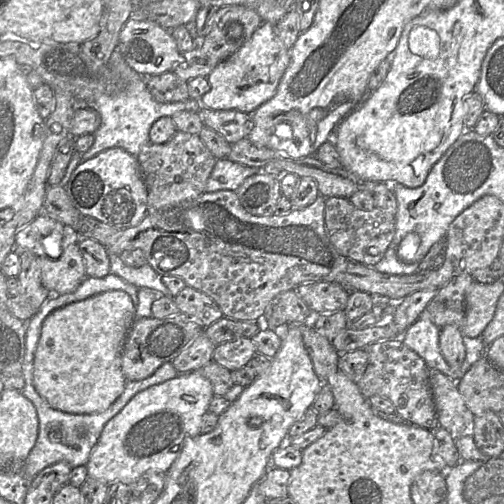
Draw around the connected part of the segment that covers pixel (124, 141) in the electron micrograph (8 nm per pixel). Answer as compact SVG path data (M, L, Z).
M141 76L141 80L129 80L127 88L121 92L117 94L102 95L93 102L93 109L95 109L101 117L100 126L93 133L94 143L91 148L83 154L80 154L77 151L74 152L60 185L67 185L71 174L82 161L91 159L106 149L120 147L137 157L141 148L150 142L150 128L156 120L163 116L172 117L175 113L184 110L197 112L199 114L202 107L201 99L188 99L186 101L173 103L158 102L148 90L144 76Z

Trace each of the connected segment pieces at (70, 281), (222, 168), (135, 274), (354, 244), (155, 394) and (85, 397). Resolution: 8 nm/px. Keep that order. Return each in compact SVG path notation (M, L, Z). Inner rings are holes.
M77 237L62 239L63 251L58 259L37 257L42 282L51 295L72 292L87 277L77 240Z
M216 159L213 170L206 182L205 192L219 190L237 190L244 180L252 175L263 172L263 168L243 165L224 159Z
M108 253L108 256L110 260L110 273L119 276L137 288L150 288L157 291L160 296L170 296L169 290L162 282L162 276L149 263L141 267L130 267L124 264L120 255Z
M345 197L326 198L324 221L327 236L336 250L368 267L374 267L384 257L395 235L394 215L376 207L371 210L359 209Z
M199 371L179 374L173 379L137 393L104 426L86 464L88 477L107 484L113 482L129 484L147 472L167 473L172 463L178 458L185 439L201 434L202 417L208 412L213 397L211 382Z
M121 290L103 292L53 310L42 324L34 356L33 384L40 396L51 407L72 414L96 414L108 409L127 382L122 372L122 353L136 318L131 297Z

